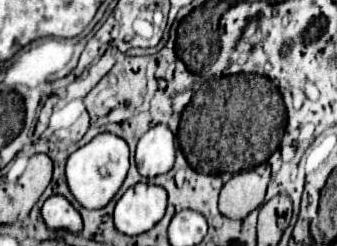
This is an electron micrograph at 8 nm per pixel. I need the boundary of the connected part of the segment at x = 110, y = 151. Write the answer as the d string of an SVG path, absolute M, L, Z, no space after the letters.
M98 134L92 142L78 148L66 162L66 180L72 196L88 210L104 208L120 190L128 172L128 144L114 134Z

